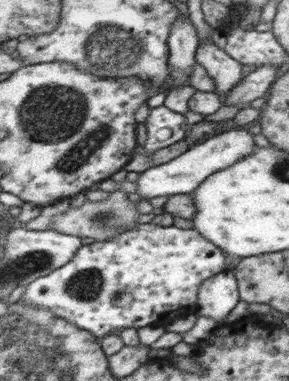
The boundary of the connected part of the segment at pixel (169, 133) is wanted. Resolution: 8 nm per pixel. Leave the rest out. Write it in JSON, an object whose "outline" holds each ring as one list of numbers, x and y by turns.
{"outline":[[164,105,150,109,150,115,144,124,148,132,142,154,150,154,159,148,169,147,184,139,189,129,184,115,172,112,172,109]]}

